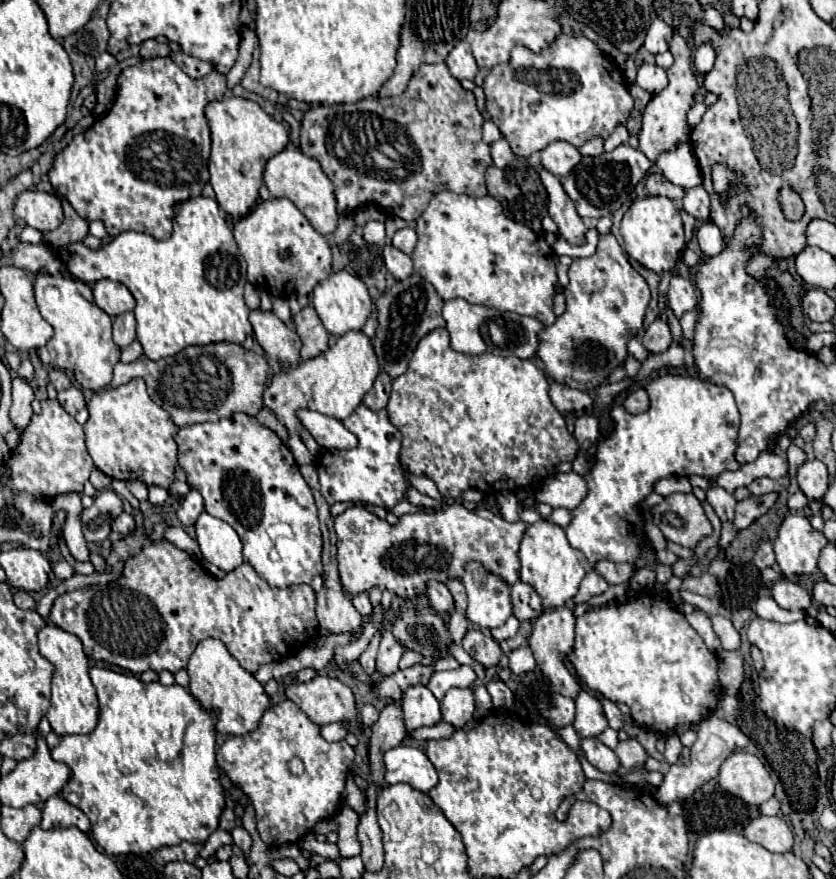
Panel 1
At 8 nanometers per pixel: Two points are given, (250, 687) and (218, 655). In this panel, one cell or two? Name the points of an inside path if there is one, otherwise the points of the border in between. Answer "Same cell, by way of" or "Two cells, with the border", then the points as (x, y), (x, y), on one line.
Same cell, by way of (234, 670)

